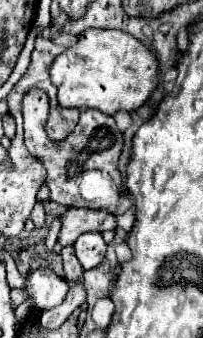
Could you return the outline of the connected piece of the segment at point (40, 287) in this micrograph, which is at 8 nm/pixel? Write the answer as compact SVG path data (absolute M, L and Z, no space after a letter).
M46 266L32 270L32 274L26 278L26 290L30 294L28 300L36 310L48 310L64 300L68 284L52 268Z

